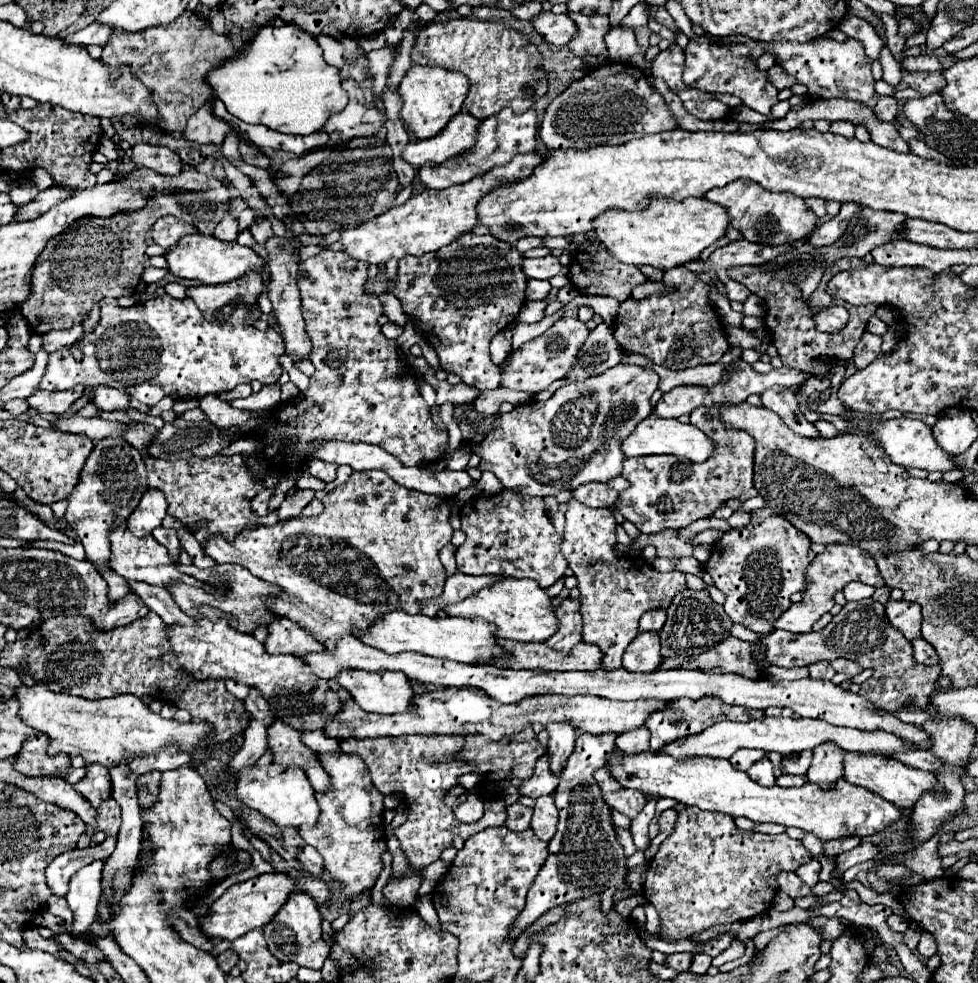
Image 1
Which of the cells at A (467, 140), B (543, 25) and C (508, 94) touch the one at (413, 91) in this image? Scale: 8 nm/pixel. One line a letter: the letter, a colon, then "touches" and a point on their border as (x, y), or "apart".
A: touches (442, 129)
B: apart
C: touches (450, 70)

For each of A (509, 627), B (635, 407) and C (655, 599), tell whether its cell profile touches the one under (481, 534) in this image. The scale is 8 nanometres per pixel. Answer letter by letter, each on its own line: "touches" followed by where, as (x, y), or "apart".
A: touches (526, 578)
B: touches (522, 494)
C: touches (562, 551)

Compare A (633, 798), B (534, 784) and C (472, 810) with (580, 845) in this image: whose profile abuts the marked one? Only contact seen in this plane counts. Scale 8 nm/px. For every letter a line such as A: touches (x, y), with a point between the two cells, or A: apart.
A: touches (604, 800)
B: touches (558, 785)
C: apart

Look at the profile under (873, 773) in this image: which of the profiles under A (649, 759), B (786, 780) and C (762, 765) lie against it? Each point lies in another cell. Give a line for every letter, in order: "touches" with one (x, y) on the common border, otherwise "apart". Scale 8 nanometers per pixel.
A: touches (874, 794)
B: apart
C: apart

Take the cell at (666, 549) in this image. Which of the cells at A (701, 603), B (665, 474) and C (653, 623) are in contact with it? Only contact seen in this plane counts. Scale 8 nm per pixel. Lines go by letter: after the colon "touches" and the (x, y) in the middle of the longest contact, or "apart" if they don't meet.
A: apart
B: touches (660, 531)
C: apart

